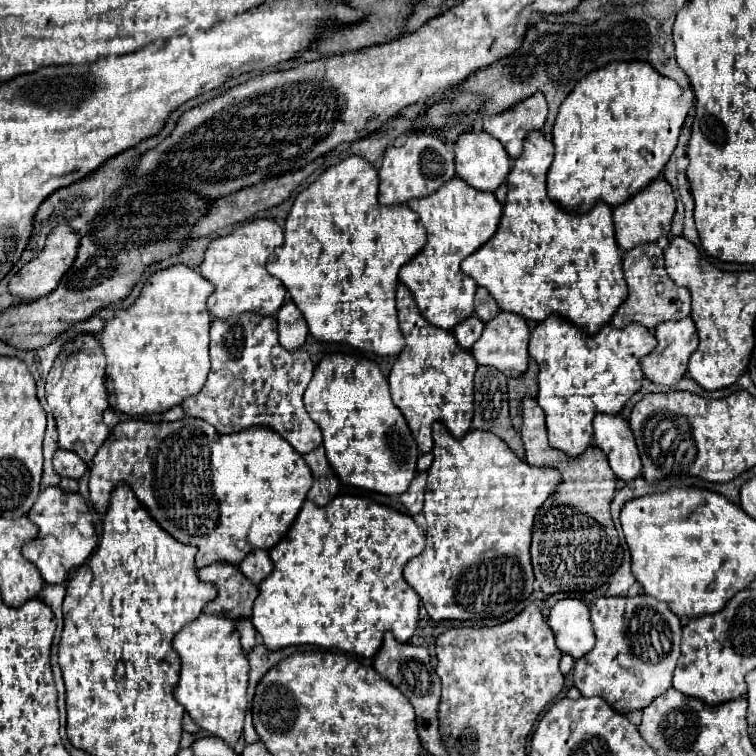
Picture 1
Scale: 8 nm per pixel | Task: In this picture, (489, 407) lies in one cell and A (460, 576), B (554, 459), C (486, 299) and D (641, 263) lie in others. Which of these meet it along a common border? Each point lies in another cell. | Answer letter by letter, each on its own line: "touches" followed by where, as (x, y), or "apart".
A: touches (501, 440)
B: touches (522, 443)
C: apart
D: apart

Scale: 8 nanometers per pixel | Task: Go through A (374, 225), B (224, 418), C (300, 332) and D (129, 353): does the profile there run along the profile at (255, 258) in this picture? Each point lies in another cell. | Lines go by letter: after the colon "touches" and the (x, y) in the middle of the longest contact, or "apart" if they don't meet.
A: touches (266, 264)
B: touches (242, 314)
C: touches (281, 307)
D: touches (210, 294)

